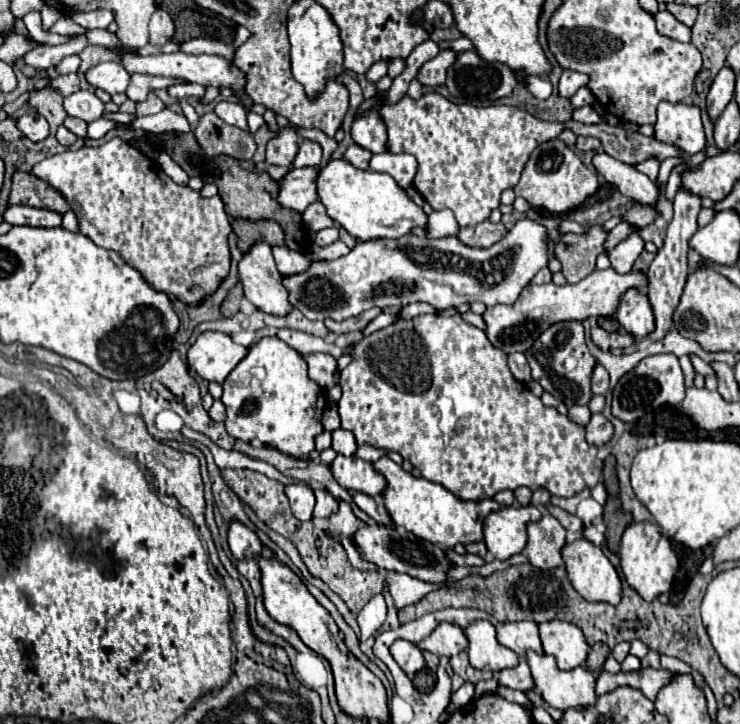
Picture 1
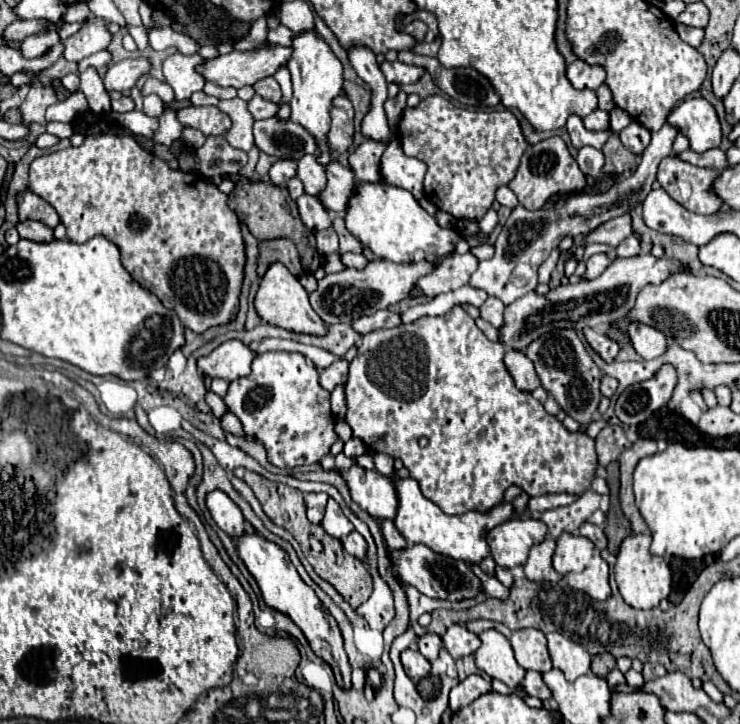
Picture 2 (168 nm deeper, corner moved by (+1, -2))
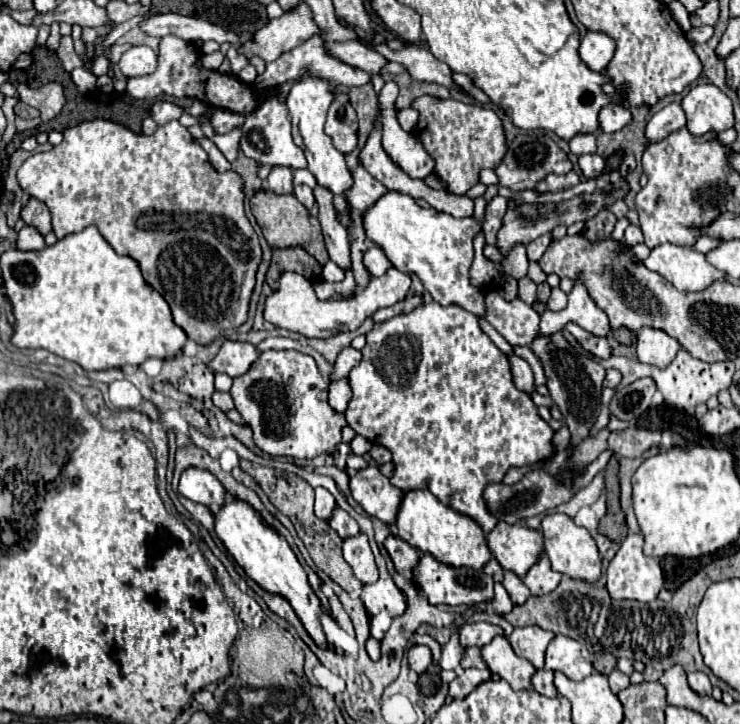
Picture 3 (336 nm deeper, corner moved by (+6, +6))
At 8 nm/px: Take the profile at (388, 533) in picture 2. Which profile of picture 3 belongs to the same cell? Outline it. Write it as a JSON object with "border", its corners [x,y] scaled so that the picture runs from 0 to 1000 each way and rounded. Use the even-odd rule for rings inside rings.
{"border":[[[536,740],[520,743],[520,757],[523,757],[536,790],[555,798],[555,787],[558,787],[558,782],[566,773],[564,760],[558,760],[558,754],[553,754],[547,746],[542,746]]]}

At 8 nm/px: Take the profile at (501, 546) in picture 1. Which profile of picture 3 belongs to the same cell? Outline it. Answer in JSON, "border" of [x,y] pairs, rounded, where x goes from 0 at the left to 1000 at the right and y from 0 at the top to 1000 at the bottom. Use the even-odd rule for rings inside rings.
{"border":[[[672,721],[658,738],[658,754],[682,787],[709,796],[734,760],[734,738],[709,724]]]}

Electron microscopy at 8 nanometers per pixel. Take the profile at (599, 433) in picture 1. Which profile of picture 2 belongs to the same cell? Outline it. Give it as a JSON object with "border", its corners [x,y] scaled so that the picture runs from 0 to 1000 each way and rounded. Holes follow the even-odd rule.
{"border":[[[819,588],[808,605],[805,605],[805,627],[808,627],[808,641],[819,646],[827,635],[835,635],[835,630],[849,622],[854,610],[846,605],[843,594],[838,588]]]}

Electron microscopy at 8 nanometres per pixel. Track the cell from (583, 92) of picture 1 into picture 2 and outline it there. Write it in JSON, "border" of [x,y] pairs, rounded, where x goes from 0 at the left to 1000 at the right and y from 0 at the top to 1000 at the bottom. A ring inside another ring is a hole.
{"border":[[[770,160],[768,163],[768,171],[765,171],[765,180],[770,185],[770,193],[773,193],[773,202],[778,207],[789,204],[789,202],[800,202],[800,204],[814,204],[822,191],[830,185],[828,180],[824,177],[819,181],[812,181],[805,185],[805,182],[797,182],[789,177],[786,166],[781,160]]]}

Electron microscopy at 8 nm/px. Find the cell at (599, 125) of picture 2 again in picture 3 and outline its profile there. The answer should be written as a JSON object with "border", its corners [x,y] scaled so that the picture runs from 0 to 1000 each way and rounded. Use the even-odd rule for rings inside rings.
{"border":[[[834,144],[815,146],[812,157],[809,157],[812,182],[834,182],[842,174],[847,174],[850,166],[853,166],[853,155],[845,152],[842,146],[834,146]]]}

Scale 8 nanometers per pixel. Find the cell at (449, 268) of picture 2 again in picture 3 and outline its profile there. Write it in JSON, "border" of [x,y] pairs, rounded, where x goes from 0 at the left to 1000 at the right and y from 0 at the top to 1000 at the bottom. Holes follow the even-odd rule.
{"border":[[[526,370],[518,381],[504,384],[491,403],[477,409],[474,414],[439,414],[434,417],[423,395],[415,384],[407,378],[385,376],[377,384],[377,398],[358,412],[358,425],[355,425],[355,439],[377,453],[409,461],[415,467],[445,467],[455,459],[464,456],[480,456],[488,450],[493,439],[499,439],[507,428],[531,423],[534,417],[542,417],[555,406],[555,381],[547,376],[539,376],[536,370]]]}

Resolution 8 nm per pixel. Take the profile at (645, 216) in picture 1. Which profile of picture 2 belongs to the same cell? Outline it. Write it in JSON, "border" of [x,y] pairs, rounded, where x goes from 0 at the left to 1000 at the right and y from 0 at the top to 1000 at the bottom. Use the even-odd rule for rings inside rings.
{"border":[[[841,296],[835,301],[827,301],[824,307],[816,307],[814,312],[808,312],[808,318],[795,320],[795,326],[786,331],[786,340],[795,340],[800,334],[814,334],[814,337],[824,337],[832,343],[851,323],[854,323],[851,296]]]}

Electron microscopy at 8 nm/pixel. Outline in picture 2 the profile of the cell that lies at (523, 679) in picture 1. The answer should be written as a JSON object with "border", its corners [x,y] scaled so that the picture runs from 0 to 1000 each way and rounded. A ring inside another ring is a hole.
{"border":[[[714,925],[714,928],[711,928],[711,936],[708,936],[705,948],[708,948],[711,956],[714,956],[716,961],[722,961],[722,964],[730,964],[730,967],[746,964],[741,948],[738,948],[735,939],[732,939],[732,931],[724,928],[724,925]]]}

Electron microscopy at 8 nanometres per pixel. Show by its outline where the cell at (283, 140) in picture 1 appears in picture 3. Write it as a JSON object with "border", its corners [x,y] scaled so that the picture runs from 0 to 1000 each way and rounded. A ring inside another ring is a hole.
{"border":[[[369,229],[361,246],[361,260],[372,268],[391,268],[396,262],[396,243],[388,229]]]}

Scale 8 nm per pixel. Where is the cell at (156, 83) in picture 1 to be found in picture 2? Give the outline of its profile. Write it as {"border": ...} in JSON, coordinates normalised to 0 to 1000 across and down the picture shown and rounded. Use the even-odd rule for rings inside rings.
{"border":[[[238,72],[222,83],[222,108],[238,127],[238,138],[251,138],[276,122],[278,108],[265,97],[270,88],[278,88],[278,80],[268,75],[249,77]]]}

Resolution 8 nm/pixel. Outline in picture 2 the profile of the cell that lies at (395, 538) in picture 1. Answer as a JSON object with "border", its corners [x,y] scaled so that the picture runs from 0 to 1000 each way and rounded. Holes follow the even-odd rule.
{"border":[[[565,751],[549,760],[527,760],[524,768],[541,804],[559,809],[562,815],[568,815],[581,826],[622,831],[643,826],[651,818],[651,801],[638,790],[638,785],[630,776],[619,776],[614,771],[597,771],[597,765],[586,765],[578,754]]]}

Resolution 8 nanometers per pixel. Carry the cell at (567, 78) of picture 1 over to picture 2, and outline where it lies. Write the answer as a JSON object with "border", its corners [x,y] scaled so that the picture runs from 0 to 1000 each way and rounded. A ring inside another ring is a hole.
{"border":[[[781,80],[768,91],[768,108],[778,124],[789,124],[789,122],[805,124],[816,113],[819,99],[814,91],[795,88]]]}

